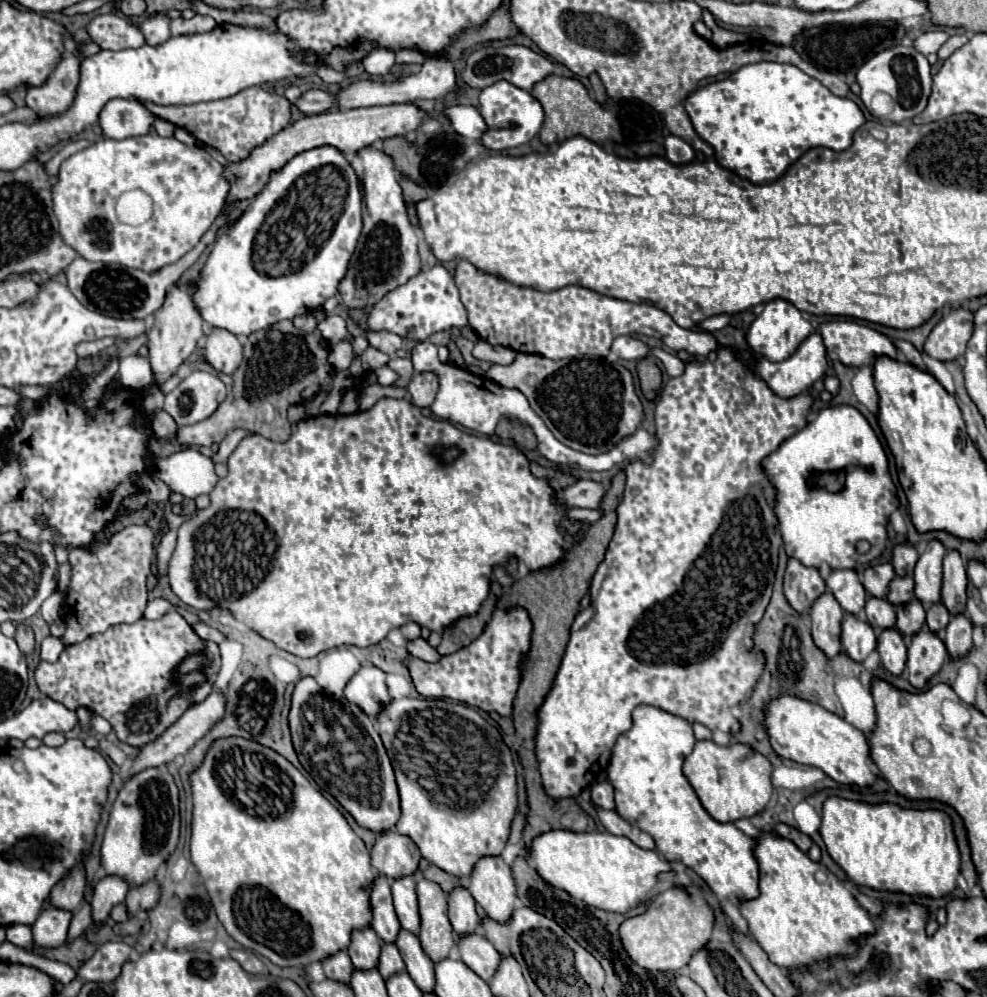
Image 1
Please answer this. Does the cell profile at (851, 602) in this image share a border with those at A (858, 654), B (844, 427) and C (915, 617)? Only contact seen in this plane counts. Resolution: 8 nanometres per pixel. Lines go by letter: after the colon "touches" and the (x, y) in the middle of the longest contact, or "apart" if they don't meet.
A: touches (853, 613)
B: touches (841, 568)
C: apart

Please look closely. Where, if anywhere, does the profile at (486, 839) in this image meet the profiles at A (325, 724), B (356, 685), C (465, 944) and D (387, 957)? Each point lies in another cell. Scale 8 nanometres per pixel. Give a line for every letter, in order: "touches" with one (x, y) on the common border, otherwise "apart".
A: touches (392, 770)
B: touches (381, 708)
C: apart
D: apart

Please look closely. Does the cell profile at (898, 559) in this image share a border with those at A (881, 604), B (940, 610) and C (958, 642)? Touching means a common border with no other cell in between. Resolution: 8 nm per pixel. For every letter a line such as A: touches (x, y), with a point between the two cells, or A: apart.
A: apart
B: apart
C: apart

